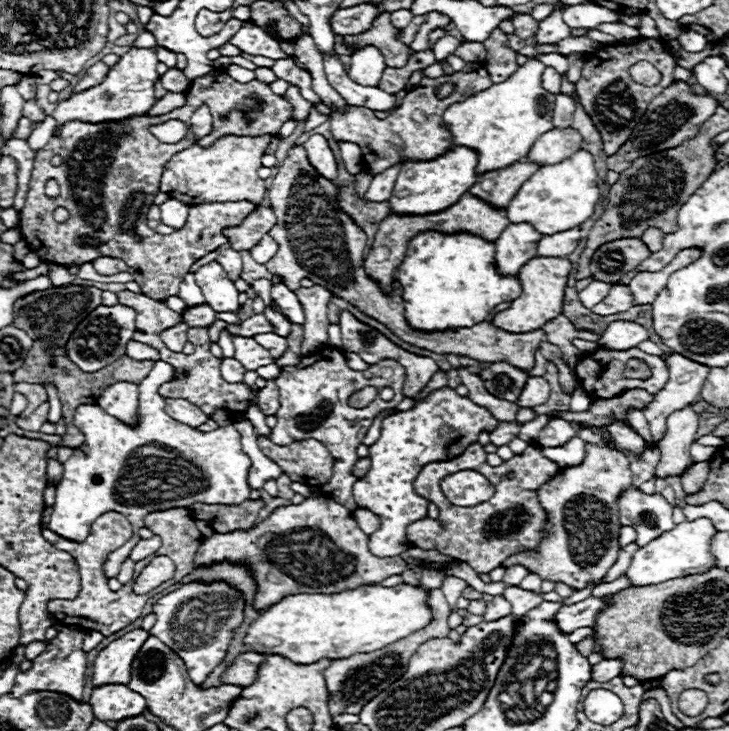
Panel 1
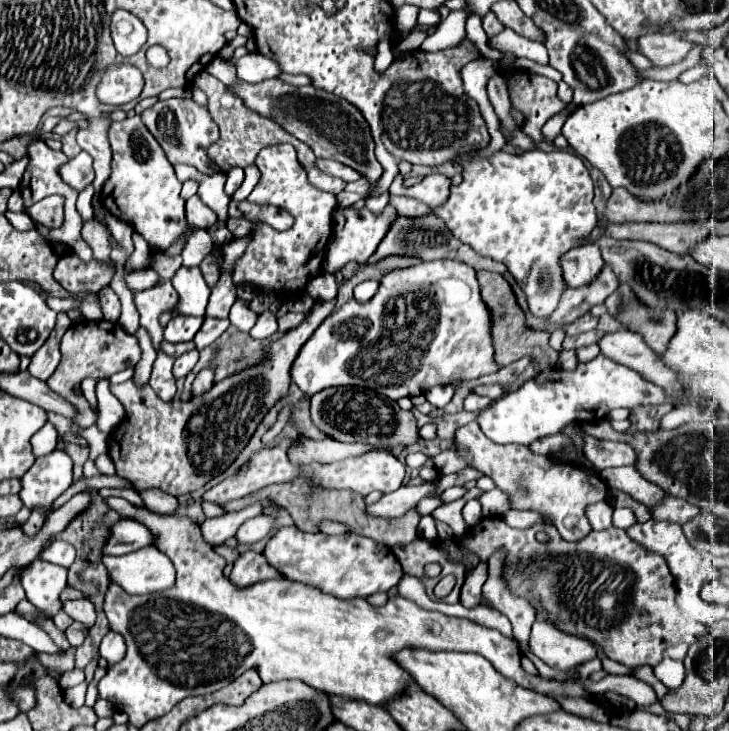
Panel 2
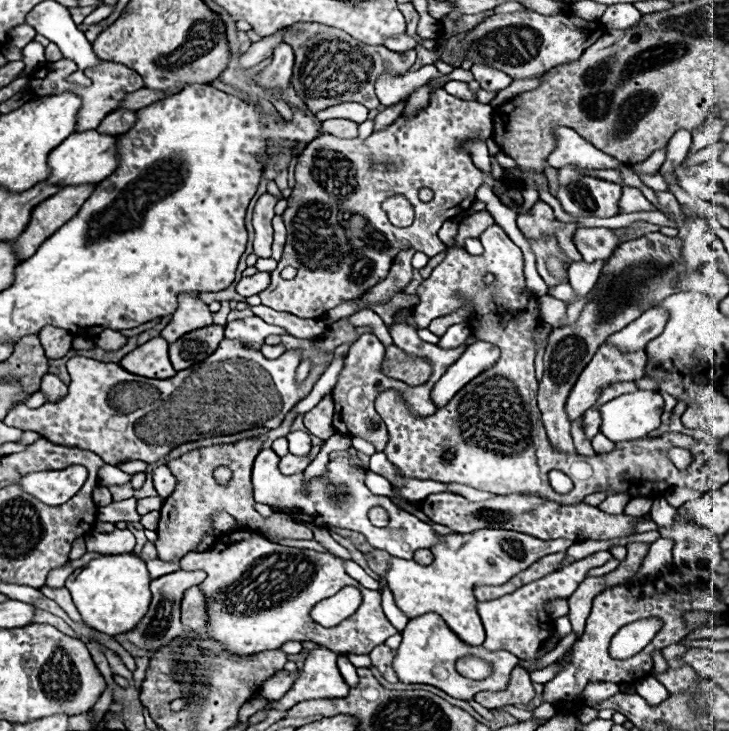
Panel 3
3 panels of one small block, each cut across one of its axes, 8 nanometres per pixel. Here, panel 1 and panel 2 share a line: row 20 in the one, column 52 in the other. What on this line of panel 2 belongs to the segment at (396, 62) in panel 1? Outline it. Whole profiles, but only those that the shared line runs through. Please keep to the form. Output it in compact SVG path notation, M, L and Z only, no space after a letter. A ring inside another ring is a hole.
M106 320L72 324L66 330L66 334L62 336L60 352L62 352L62 360L60 360L56 372L46 380L46 384L76 408L76 416L72 422L80 428L88 428L96 420L96 414L94 414L94 410L90 410L90 404L86 402L86 398L76 396L72 388L78 382L82 382L84 378L102 380L102 378L110 378L114 372L135 366L142 354L139 343L134 336L124 332L122 326L106 322Z

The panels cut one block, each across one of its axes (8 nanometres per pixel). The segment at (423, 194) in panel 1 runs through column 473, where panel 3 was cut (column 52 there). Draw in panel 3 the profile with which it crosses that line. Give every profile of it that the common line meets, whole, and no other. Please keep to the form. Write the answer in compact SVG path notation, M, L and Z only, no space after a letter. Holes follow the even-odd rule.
M96 130L74 132L60 146L48 154L50 174L44 182L54 186L82 186L98 184L116 170L116 136L98 134Z

